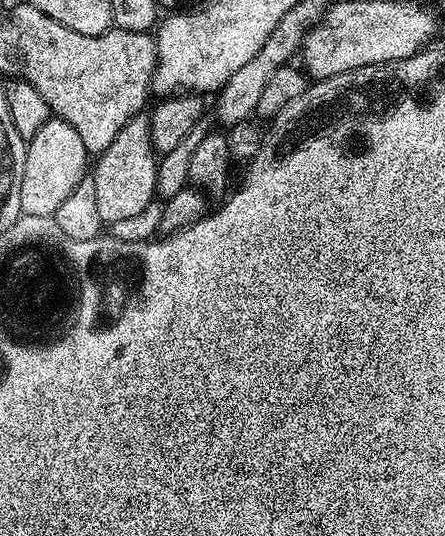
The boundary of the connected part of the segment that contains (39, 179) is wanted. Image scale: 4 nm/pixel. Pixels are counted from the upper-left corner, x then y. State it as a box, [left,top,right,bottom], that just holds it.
[21,119,90,216]

